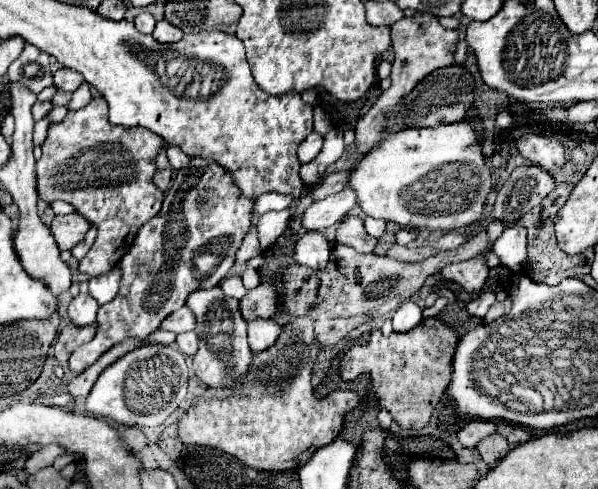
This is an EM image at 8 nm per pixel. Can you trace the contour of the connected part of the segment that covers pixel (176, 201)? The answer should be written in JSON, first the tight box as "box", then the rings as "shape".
{"box":[70,158,254,374],"shape":[[[192,158],[188,168],[178,170],[160,214],[140,228],[132,248],[122,256],[118,296],[100,306],[98,332],[70,356],[70,370],[74,374],[84,372],[106,350],[126,338],[148,338],[166,316],[186,304],[190,292],[218,286],[232,268],[242,238],[254,224],[252,206],[254,200],[246,198],[234,186],[232,176],[210,160]]]}

